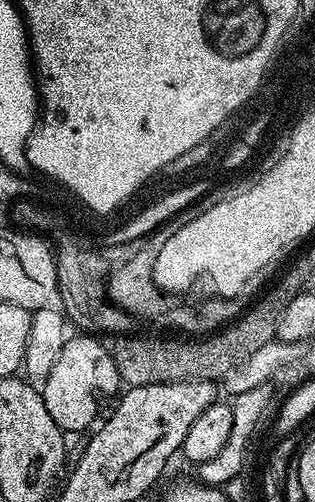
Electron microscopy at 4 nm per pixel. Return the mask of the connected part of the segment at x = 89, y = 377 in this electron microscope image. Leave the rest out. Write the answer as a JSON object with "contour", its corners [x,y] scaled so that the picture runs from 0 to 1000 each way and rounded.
{"contour":[[[305,667],[219,669],[159,747],[133,761],[146,819],[159,819],[159,835],[171,835],[206,865],[254,863],[279,853],[289,857],[321,829],[317,805],[340,791],[365,793],[384,773],[381,741],[368,717],[356,713],[352,693],[317,679],[327,677]]]}

